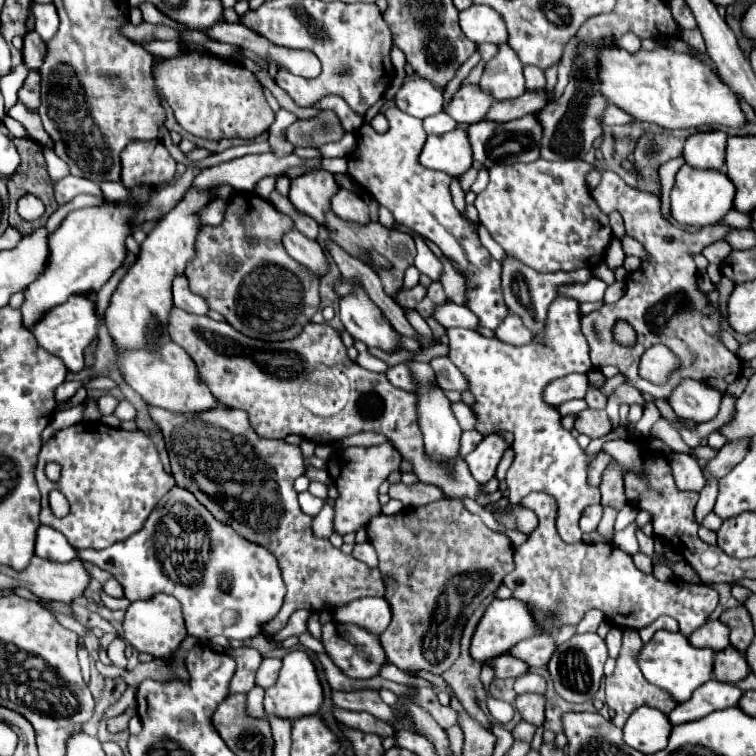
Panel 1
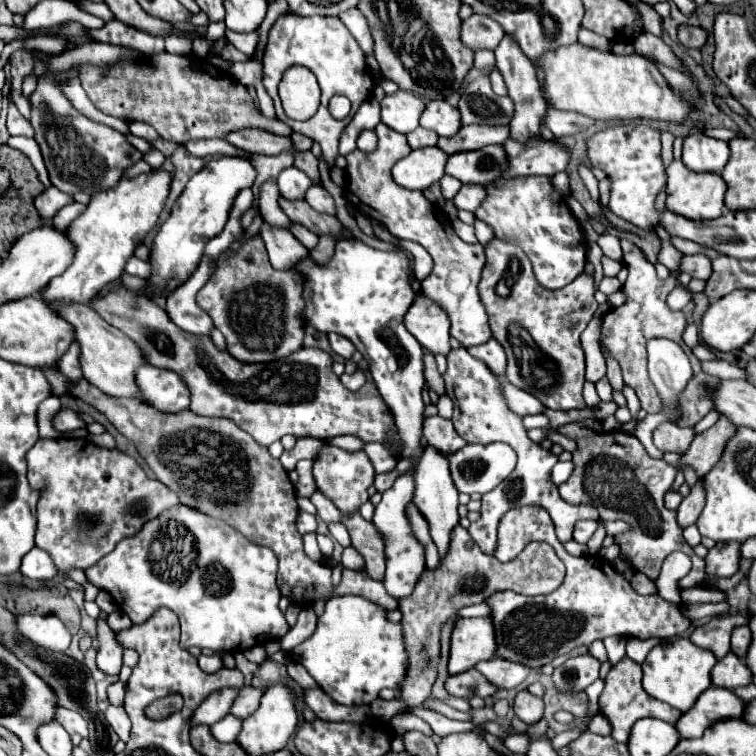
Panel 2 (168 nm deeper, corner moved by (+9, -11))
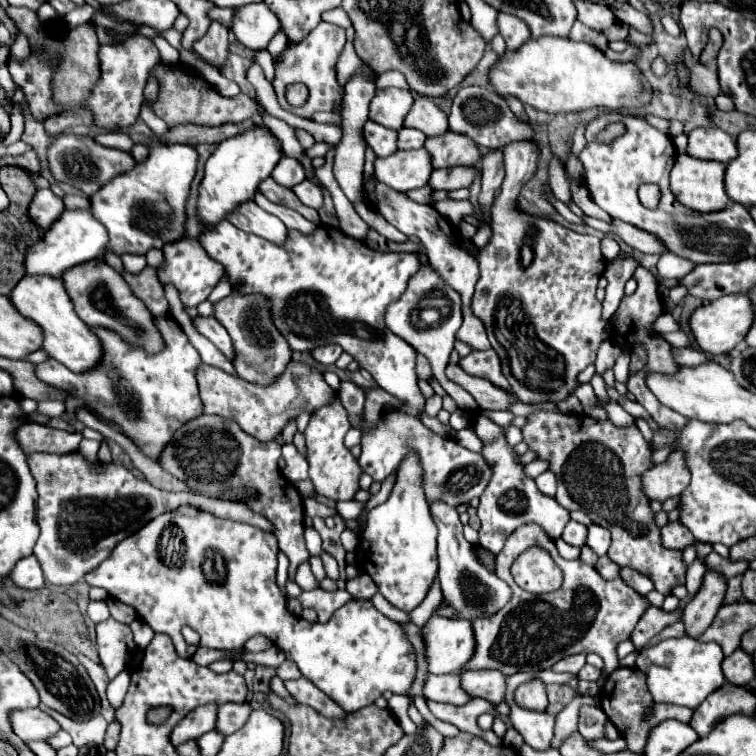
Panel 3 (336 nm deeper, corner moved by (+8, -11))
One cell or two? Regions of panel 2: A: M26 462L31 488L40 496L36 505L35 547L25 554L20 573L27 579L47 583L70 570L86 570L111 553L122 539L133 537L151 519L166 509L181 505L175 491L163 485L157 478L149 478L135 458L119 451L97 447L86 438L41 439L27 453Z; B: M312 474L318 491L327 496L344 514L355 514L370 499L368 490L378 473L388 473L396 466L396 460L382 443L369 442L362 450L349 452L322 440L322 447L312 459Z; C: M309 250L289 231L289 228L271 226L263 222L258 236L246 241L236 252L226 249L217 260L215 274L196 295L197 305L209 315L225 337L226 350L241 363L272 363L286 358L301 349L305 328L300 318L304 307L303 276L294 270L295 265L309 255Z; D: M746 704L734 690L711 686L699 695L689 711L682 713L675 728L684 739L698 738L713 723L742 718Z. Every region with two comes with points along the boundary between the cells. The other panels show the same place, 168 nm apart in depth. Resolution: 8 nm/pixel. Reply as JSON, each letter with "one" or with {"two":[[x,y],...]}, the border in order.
{"A":{"two":[[36,546],[42,548],[50,556],[59,574]]},"B":{"two":[[361,450],[365,453],[375,474]]},"C":{"two":[[258,236],[262,239],[267,258],[276,269],[293,269]]},"D":"one"}

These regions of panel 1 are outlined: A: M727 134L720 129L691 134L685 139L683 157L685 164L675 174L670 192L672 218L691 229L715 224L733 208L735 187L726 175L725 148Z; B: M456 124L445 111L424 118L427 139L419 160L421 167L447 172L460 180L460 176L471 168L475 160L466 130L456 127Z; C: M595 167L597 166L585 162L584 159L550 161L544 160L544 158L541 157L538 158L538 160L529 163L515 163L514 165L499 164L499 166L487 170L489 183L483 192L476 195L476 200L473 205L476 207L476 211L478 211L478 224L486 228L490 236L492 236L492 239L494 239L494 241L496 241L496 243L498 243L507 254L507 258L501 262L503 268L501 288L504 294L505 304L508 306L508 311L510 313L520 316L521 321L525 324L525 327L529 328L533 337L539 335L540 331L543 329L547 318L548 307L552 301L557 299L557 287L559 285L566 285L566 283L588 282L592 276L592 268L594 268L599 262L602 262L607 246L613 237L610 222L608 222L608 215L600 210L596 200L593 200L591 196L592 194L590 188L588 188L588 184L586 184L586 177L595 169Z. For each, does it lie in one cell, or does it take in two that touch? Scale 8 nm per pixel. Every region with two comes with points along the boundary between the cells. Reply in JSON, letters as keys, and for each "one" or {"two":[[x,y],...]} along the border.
{"A":{"two":[[685,163],[691,167],[723,168]]},"B":{"two":[[457,127],[442,134],[427,135]]},"C":{"two":[[507,256],[518,259],[542,273],[576,268],[591,269]]}}

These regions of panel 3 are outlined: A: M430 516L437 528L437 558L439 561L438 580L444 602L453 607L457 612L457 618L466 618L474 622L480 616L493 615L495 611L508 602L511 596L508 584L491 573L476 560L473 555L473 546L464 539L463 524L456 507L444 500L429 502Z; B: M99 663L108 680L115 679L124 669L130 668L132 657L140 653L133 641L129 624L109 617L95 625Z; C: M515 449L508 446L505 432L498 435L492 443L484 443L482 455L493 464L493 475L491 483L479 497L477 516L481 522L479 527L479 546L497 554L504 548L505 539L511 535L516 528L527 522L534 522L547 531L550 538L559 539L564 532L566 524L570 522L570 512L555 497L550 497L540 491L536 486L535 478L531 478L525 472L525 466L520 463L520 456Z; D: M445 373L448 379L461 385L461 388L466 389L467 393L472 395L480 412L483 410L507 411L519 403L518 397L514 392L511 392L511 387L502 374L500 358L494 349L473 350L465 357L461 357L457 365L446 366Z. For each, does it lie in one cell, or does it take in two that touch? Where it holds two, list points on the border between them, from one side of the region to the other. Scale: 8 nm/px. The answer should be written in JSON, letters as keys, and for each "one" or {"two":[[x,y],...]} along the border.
{"A":"one","B":"one","C":"one","D":{"two":[[457,365],[466,373],[487,378],[497,386],[510,390]]}}

